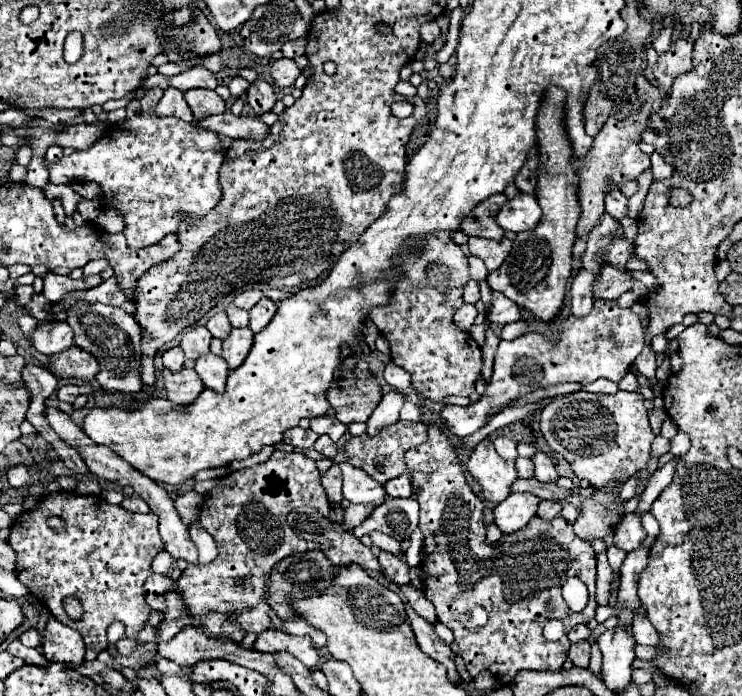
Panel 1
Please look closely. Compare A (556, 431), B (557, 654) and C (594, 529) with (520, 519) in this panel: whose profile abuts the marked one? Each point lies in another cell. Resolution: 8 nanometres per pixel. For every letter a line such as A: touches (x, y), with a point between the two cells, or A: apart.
A: apart
B: touches (521, 528)
C: apart

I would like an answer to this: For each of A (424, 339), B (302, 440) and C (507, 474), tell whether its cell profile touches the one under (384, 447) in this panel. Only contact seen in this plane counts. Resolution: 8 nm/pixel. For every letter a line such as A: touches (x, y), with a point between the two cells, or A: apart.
A: apart
B: apart
C: apart

